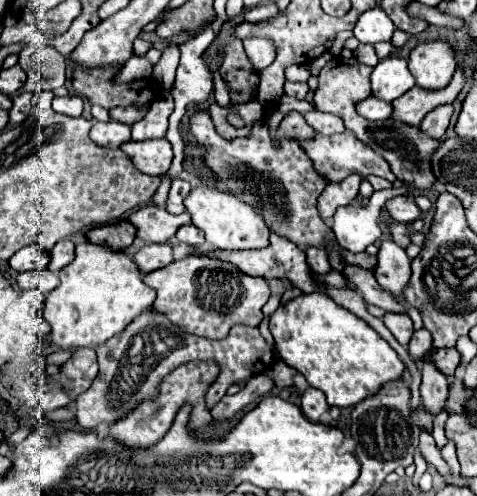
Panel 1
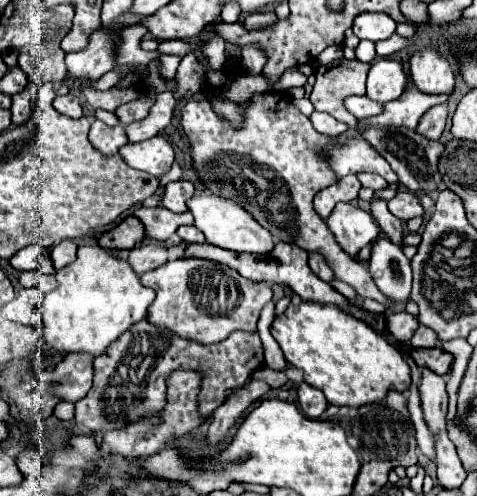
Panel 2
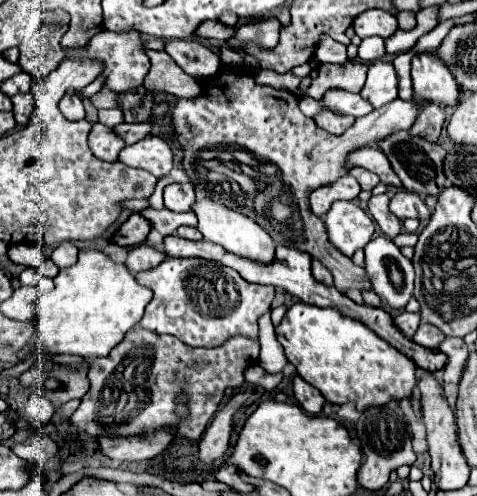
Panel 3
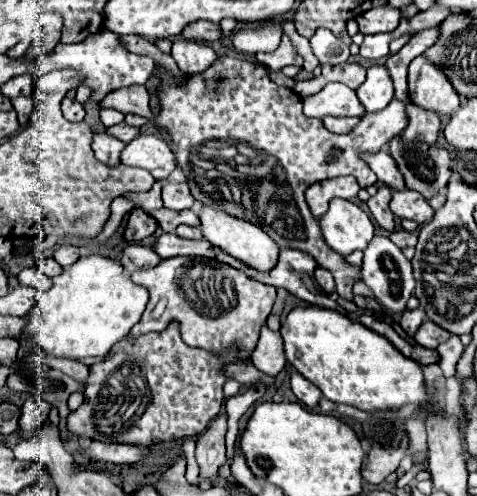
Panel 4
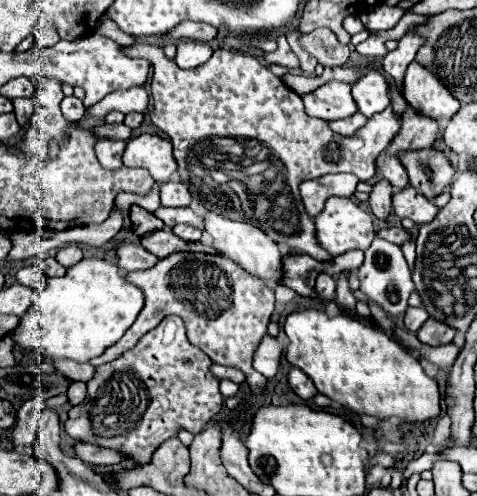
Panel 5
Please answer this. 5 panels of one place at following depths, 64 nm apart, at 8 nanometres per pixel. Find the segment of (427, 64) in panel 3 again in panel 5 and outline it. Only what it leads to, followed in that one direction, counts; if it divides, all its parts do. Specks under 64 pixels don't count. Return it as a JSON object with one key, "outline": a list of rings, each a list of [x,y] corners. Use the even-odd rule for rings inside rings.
{"outline":[[[416,60],[410,62],[406,70],[404,98],[418,112],[442,122],[450,120],[460,108],[460,102],[450,94],[444,82]]]}

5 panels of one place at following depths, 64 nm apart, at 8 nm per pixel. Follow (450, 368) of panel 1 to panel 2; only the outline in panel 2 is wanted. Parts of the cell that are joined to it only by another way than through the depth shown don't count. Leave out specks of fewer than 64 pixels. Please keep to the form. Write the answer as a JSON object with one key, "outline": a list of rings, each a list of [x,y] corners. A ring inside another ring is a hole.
{"outline":[[[408,348],[410,356],[416,360],[416,364],[420,368],[430,368],[434,370],[436,374],[448,374],[450,372],[450,366],[452,366],[452,354],[448,354],[446,350],[442,348],[426,348],[426,350],[412,350]]]}

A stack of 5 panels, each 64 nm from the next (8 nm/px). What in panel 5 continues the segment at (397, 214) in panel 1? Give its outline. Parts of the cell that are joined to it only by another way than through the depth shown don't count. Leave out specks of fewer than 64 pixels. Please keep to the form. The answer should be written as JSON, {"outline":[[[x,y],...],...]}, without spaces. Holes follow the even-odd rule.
{"outline":[[[412,186],[392,196],[392,208],[400,218],[410,218],[416,224],[430,222],[438,212],[438,208],[430,200],[426,200],[420,192],[416,192]]]}

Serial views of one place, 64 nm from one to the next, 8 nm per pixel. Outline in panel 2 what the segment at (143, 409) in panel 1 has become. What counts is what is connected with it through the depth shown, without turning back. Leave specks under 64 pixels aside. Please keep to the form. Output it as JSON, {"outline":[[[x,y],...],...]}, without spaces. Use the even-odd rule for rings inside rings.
{"outline":[[[176,370],[168,376],[168,392],[166,392],[166,406],[160,414],[156,416],[148,416],[148,418],[140,418],[124,428],[118,430],[108,430],[104,436],[106,446],[112,452],[124,454],[124,456],[150,456],[154,452],[158,452],[168,440],[172,438],[180,438],[184,434],[188,434],[190,430],[198,428],[200,424],[204,424],[206,420],[200,416],[198,412],[198,392],[200,392],[200,384],[202,384],[202,374],[200,370]]]}

